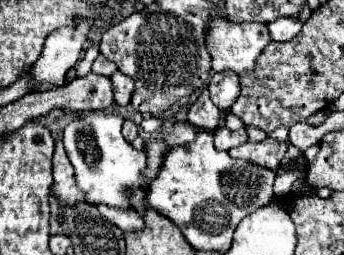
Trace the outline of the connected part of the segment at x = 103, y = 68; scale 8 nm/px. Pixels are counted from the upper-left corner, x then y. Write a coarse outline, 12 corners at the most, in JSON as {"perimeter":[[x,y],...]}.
{"perimeter":[[99,54],[91,68],[95,74],[111,76],[117,72],[115,64]]}

